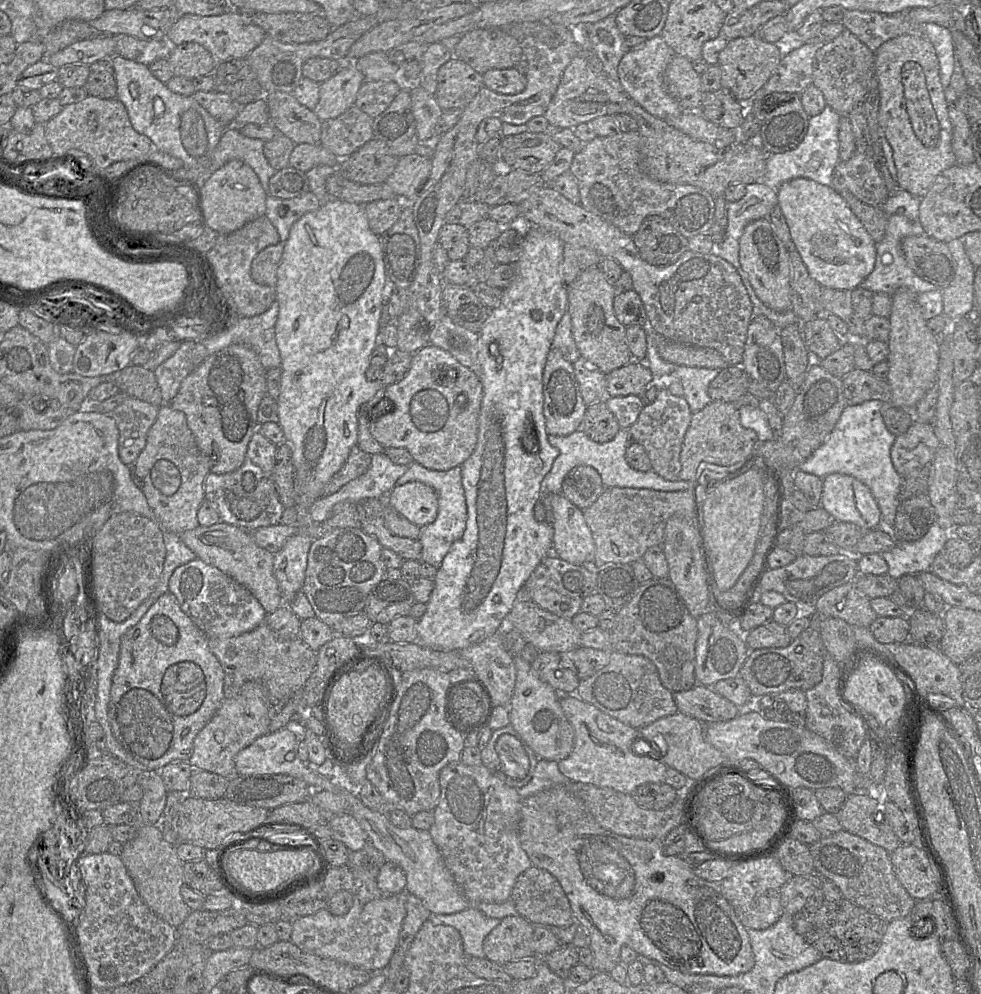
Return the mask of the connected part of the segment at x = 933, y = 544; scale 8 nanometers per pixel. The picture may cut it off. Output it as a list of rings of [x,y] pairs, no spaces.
[[[934,522],[921,539],[897,541],[892,549],[881,554],[888,564],[888,574],[899,580],[907,574],[918,575],[930,571],[934,558],[943,553],[949,538],[950,530]]]

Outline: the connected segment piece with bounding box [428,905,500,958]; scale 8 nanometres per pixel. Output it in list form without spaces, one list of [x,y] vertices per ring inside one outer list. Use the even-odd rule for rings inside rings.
[[[472,905],[454,914],[431,913],[428,920],[434,924],[455,928],[461,935],[465,955],[476,958],[485,957],[483,940],[500,922],[497,918],[486,916]]]

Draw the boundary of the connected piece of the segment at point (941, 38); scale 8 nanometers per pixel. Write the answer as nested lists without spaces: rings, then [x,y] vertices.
[[[935,23],[924,24],[924,36],[933,44],[939,64],[942,86],[947,90],[950,86],[955,66],[955,48],[952,32]]]

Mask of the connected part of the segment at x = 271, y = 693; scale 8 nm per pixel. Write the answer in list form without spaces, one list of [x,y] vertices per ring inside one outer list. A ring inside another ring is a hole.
[[[265,622],[238,636],[219,639],[208,638],[208,647],[224,671],[224,698],[234,698],[249,681],[260,682],[266,689],[270,705],[276,704],[303,687],[317,663],[317,652],[301,638],[284,640]]]

